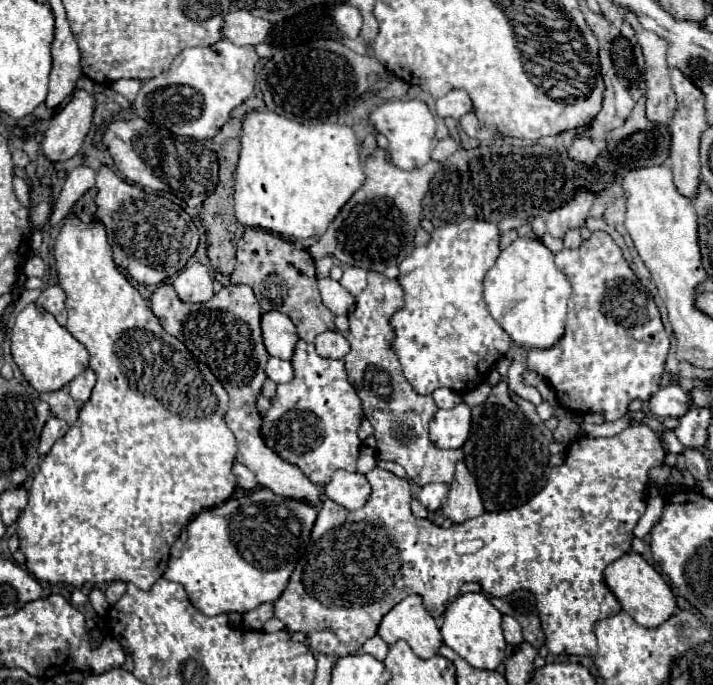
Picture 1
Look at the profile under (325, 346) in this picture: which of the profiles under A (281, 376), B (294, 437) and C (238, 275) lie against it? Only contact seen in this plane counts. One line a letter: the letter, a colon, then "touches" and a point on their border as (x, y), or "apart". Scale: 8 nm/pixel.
A: apart
B: touches (323, 356)
C: touches (323, 332)

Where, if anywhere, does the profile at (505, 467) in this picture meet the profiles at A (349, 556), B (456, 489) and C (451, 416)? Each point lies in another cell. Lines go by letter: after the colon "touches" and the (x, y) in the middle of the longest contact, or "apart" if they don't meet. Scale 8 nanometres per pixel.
A: touches (527, 500)
B: touches (476, 484)
C: touches (470, 428)

